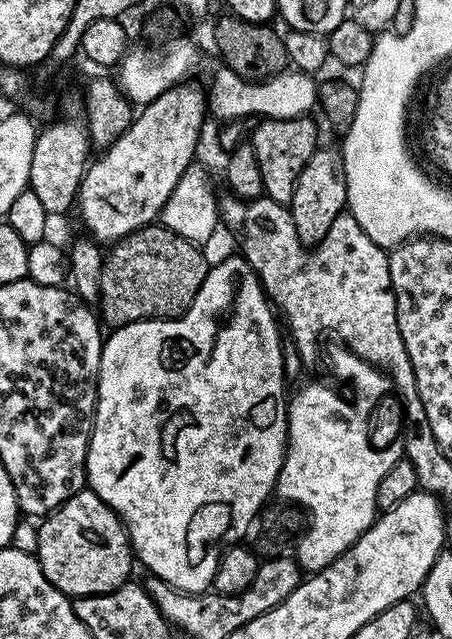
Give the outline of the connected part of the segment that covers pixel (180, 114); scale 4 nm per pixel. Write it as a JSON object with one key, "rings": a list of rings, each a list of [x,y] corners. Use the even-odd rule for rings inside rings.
{"rings":[[[185,81],[178,84],[177,87],[166,89],[166,93],[162,93],[158,97],[154,97],[154,101],[143,104],[139,108],[138,114],[133,118],[132,124],[126,129],[126,133],[122,133],[122,137],[118,137],[118,141],[114,141],[108,147],[103,148],[101,159],[96,158],[89,162],[88,169],[84,173],[84,180],[80,183],[80,193],[78,196],[78,211],[80,207],[80,219],[84,222],[84,227],[89,236],[95,242],[101,245],[111,245],[118,239],[124,239],[131,231],[136,231],[140,227],[147,227],[159,216],[160,210],[166,205],[166,201],[170,197],[170,193],[174,193],[174,185],[178,185],[178,181],[182,177],[182,173],[186,173],[188,166],[197,158],[196,146],[200,143],[200,130],[204,127],[204,115],[206,119],[206,91],[202,86],[195,87],[195,82]]]}

